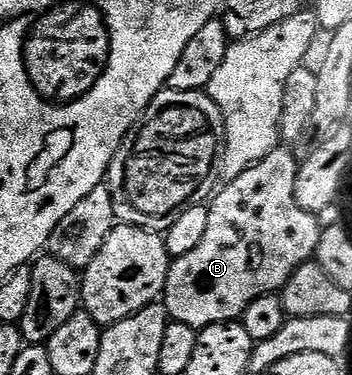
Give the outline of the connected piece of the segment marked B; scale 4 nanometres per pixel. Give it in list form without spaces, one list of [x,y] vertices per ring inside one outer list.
[[[278,147],[272,149],[267,156],[259,159],[259,163],[255,163],[247,171],[243,171],[243,175],[239,175],[239,179],[222,184],[222,189],[216,190],[215,196],[208,202],[209,214],[207,215],[207,232],[203,235],[199,247],[195,247],[195,251],[187,251],[187,255],[176,258],[170,264],[169,274],[165,280],[165,292],[163,294],[163,304],[165,312],[169,314],[172,320],[179,323],[187,323],[192,329],[206,329],[208,325],[218,325],[224,321],[236,321],[244,318],[247,307],[251,303],[255,303],[255,299],[259,299],[268,293],[277,293],[287,283],[287,279],[291,279],[291,275],[303,263],[314,260],[317,244],[320,241],[320,235],[323,230],[317,221],[316,213],[308,213],[299,205],[295,195],[295,187],[297,186],[297,170],[299,168],[299,157],[292,153],[292,148]]]

